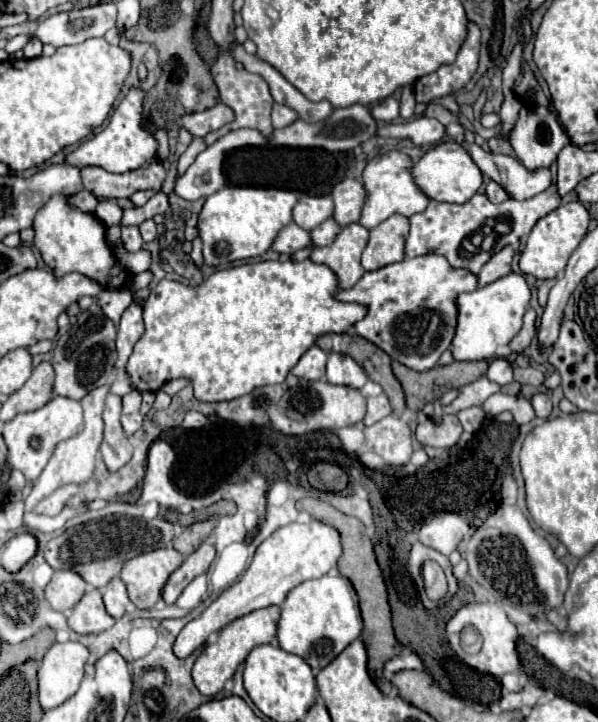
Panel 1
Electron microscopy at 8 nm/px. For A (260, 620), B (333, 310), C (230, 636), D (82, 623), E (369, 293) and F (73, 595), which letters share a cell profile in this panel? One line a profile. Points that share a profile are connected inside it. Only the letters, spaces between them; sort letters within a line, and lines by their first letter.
A C
B
D
E
F

